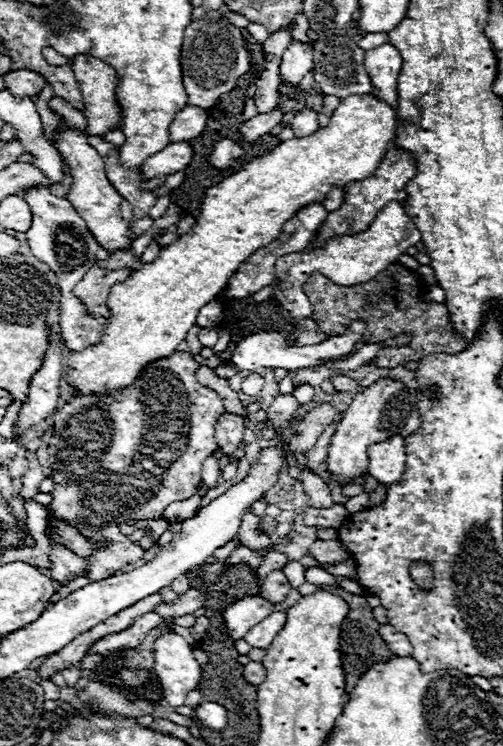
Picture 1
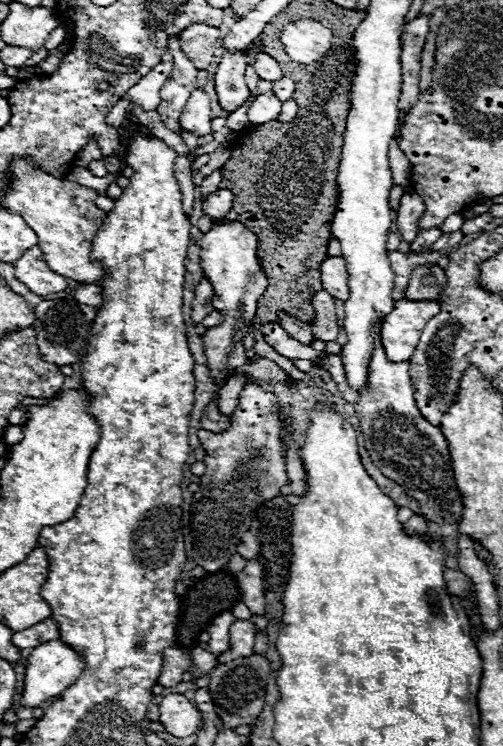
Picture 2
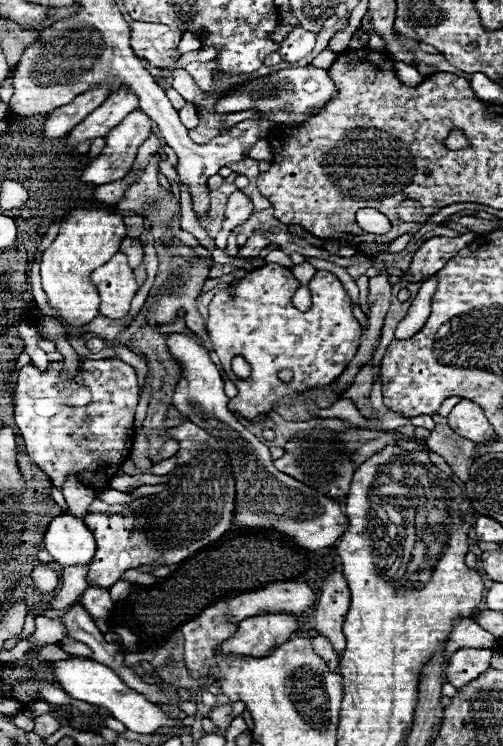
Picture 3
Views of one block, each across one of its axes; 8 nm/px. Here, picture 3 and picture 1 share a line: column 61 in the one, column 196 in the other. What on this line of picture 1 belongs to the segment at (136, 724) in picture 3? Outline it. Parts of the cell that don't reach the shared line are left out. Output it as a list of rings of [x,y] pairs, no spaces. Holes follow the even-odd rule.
[[[176,632],[162,634],[154,642],[154,660],[154,672],[162,684],[164,698],[172,708],[182,706],[188,690],[198,686],[202,672],[190,644]]]

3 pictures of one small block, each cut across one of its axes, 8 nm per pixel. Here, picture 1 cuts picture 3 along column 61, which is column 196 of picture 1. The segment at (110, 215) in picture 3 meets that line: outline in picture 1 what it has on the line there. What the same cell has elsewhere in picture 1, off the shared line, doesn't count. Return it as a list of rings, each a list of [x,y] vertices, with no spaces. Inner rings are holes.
[[[374,94],[348,96],[332,112],[324,130],[316,130],[308,138],[280,142],[270,154],[254,158],[240,172],[208,188],[202,212],[192,232],[168,244],[164,250],[160,250],[160,256],[152,264],[142,264],[134,274],[128,276],[128,280],[112,288],[108,296],[108,308],[114,312],[114,316],[108,318],[110,324],[106,324],[102,340],[82,350],[80,354],[70,354],[70,380],[74,390],[82,390],[84,394],[108,394],[108,390],[122,390],[134,382],[140,368],[144,368],[148,362],[174,354],[176,346],[186,340],[184,334],[188,334],[188,330],[196,324],[198,310],[222,292],[238,266],[254,250],[278,238],[286,220],[290,220],[302,206],[322,202],[332,188],[346,186],[354,180],[364,180],[376,170],[396,134],[396,124],[396,110],[378,100]]]

